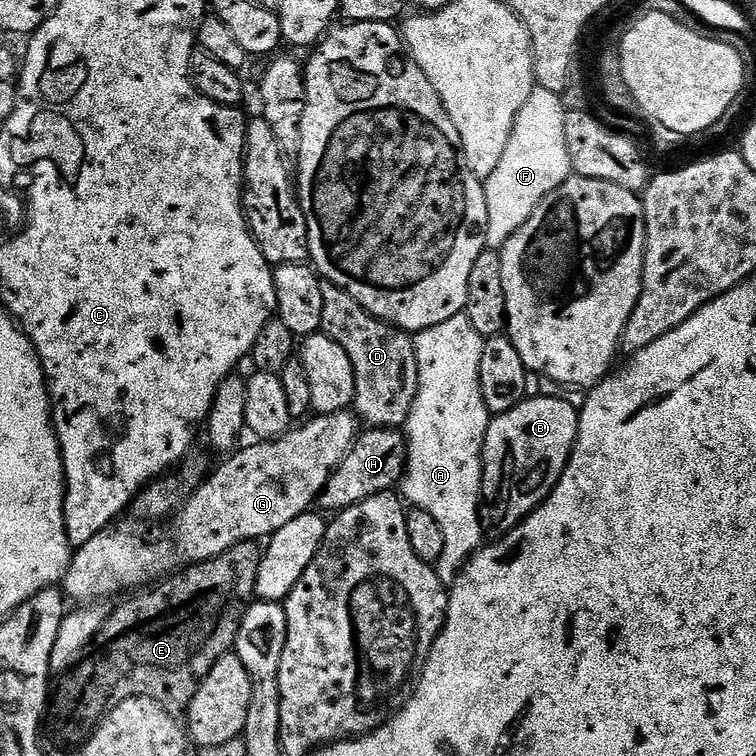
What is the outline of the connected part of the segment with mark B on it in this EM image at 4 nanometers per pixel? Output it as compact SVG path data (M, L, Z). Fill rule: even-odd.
M536 396L533 400L528 400L528 398L521 399L520 403L516 404L508 412L501 412L499 414L493 415L489 419L486 427L482 432L482 443L478 448L478 455L480 458L480 486L478 489L478 520L482 525L483 531L496 532L492 534L503 534L508 531L510 528L516 527L537 504L540 503L542 496L540 492L540 487L544 484L544 479L548 475L551 477L553 475L552 468L555 470L563 469L567 459L568 453L572 450L572 444L576 440L576 422L578 419L578 412L575 407L571 408L564 400L559 400L556 396Z

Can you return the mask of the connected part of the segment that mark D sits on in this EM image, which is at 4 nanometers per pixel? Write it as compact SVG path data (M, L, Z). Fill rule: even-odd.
M320 282L315 285L314 291L319 311L319 331L342 349L352 367L351 411L363 423L365 420L369 429L399 429L408 418L401 333L393 325L371 316L358 301L350 298L350 294L346 294L338 286Z

